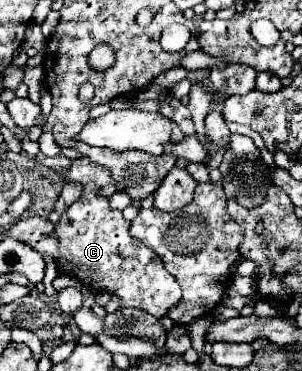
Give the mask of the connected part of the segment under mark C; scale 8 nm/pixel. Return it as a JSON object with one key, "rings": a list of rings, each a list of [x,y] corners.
{"rings":[[[84,185],[80,199],[60,215],[54,233],[60,241],[56,255],[60,275],[76,275],[88,291],[116,295],[120,309],[136,307],[162,319],[182,299],[182,289],[164,269],[162,259],[130,235],[130,223],[122,217],[122,211],[110,207],[110,197],[100,195],[98,185]]]}

